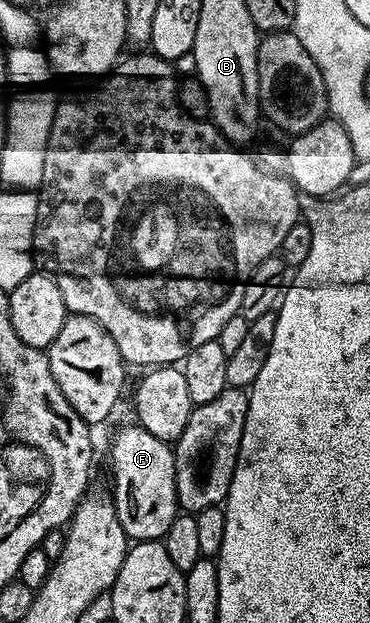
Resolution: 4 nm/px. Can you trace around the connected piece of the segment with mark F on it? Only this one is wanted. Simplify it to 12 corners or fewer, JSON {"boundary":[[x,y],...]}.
{"boundary":[[138,424],[111,442],[128,539],[162,540],[181,510],[175,451]]}

